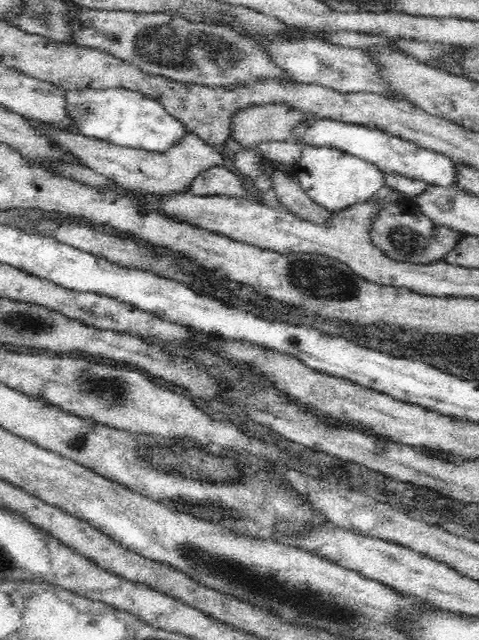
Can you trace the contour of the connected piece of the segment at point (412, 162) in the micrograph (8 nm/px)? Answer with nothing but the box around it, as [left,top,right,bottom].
[294,119,455,186]

